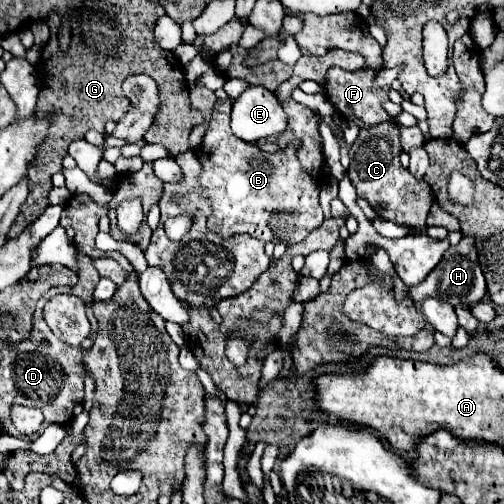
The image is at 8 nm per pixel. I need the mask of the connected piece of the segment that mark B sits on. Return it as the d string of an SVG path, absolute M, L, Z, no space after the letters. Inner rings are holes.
M230 99L216 101L202 145L196 149L196 157L202 163L200 185L204 187L206 195L212 199L212 209L214 209L214 215L208 219L208 229L224 239L236 233L248 233L256 239L264 239L264 243L272 241L274 245L284 243L290 247L294 243L300 243L310 231L320 227L324 221L324 213L318 203L318 189L320 189L318 181L314 179L314 175L308 175L308 171L300 167L300 161L296 157L296 147L300 147L300 143L292 141L280 153L264 153L256 145L244 143L242 139L234 137L234 133L230 131L230 107L232 107Z

